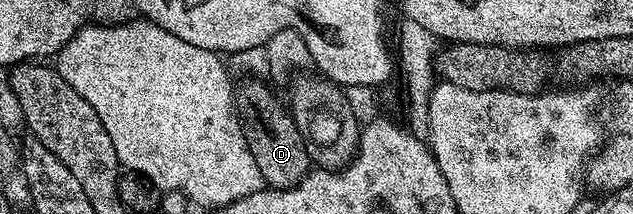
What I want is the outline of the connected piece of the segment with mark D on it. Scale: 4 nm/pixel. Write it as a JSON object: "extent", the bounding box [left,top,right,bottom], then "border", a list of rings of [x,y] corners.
{"extent":[237,80,313,190],"border":[[[247,80],[237,94],[237,113],[243,123],[243,135],[249,144],[249,152],[253,152],[253,160],[257,160],[257,168],[261,168],[261,176],[268,187],[287,190],[296,186],[312,169],[313,163],[305,140],[295,126],[291,111],[283,106],[262,86],[262,81]]]}

